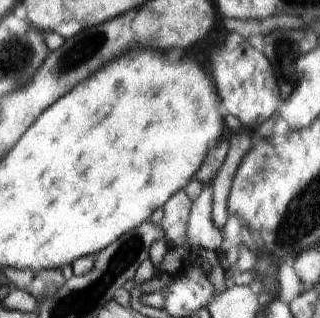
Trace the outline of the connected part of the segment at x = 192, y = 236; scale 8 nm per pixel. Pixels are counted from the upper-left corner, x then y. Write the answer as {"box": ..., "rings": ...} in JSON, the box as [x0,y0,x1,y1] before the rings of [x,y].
{"box":[186,184,222,252],"rings":[[[209,184],[205,185],[201,194],[192,201],[186,237],[190,245],[199,245],[217,252],[222,243],[222,232],[213,224],[211,203],[212,188]]]}

